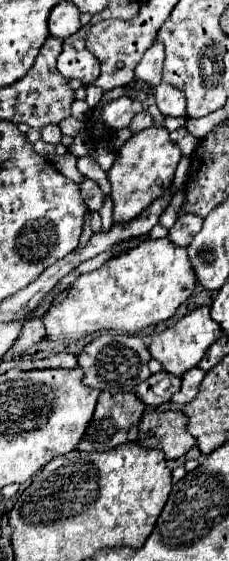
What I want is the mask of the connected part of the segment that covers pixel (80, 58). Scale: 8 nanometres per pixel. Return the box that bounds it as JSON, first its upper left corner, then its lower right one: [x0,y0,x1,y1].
[58,27,100,85]

